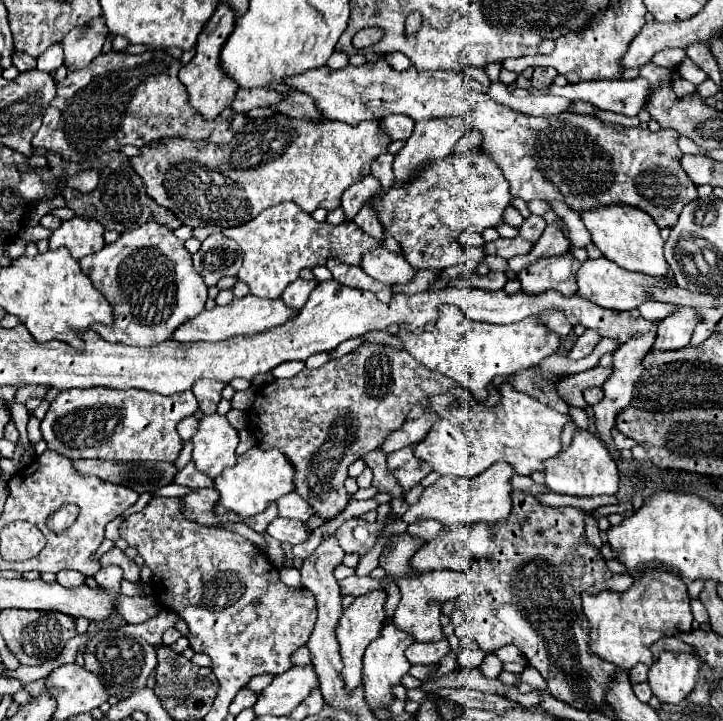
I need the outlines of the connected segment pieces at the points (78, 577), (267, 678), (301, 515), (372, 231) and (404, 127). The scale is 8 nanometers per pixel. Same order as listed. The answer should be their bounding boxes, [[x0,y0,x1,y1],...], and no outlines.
[[57,570,85,588],[246,674,273,692],[277,494,315,522],[353,204,385,238],[381,116,415,140]]

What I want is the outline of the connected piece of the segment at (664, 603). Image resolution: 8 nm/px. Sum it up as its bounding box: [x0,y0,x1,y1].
[583,569,691,668]

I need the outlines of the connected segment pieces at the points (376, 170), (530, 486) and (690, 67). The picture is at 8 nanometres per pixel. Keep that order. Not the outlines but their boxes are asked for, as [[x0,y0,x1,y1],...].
[[371,152,394,190],[511,474,551,494],[677,58,707,84]]

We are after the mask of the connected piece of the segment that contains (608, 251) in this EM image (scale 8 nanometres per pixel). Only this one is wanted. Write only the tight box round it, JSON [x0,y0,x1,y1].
[581,204,669,276]

